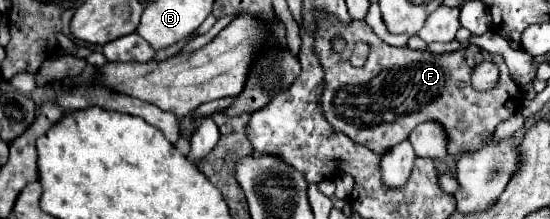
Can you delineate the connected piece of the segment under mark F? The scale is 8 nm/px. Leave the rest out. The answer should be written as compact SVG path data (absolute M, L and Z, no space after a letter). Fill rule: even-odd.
M353 20L351 30L323 22L323 26L319 26L319 54L323 54L325 70L325 88L321 96L325 118L335 130L373 152L389 150L403 142L417 124L435 120L445 128L447 152L455 156L479 146L479 142L483 142L487 134L493 134L495 126L515 114L521 104L521 88L511 80L501 54L491 54L501 70L501 82L489 92L473 92L471 88L471 72L479 62L479 52L469 52L467 48L459 52L431 54L427 50L415 52L409 46L395 48L377 38L365 22ZM335 36L347 40L347 46L339 52L331 46ZM355 42L367 42L371 46L369 60L361 68L355 68L349 62Z

